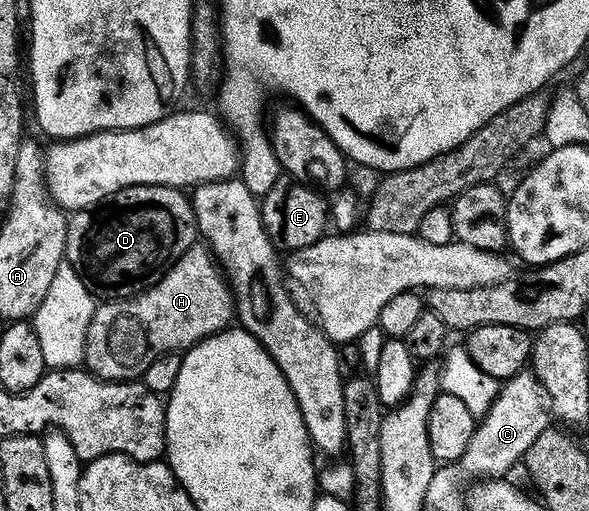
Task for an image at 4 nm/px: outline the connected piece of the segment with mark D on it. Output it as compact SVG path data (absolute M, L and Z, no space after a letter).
M139 184L119 188L113 196L95 208L82 208L68 216L66 230L66 261L84 280L85 286L96 298L124 300L136 296L157 284L197 243L198 233L191 199L181 189L161 184Z

